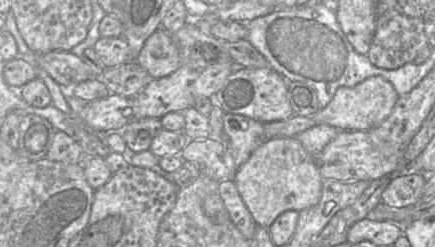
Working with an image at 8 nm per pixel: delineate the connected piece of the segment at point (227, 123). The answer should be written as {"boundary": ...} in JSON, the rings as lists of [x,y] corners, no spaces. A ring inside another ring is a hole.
{"boundary":[[[225,112],[223,126],[223,132],[230,138],[229,152],[238,169],[248,160],[252,152],[266,141],[264,123]]]}

